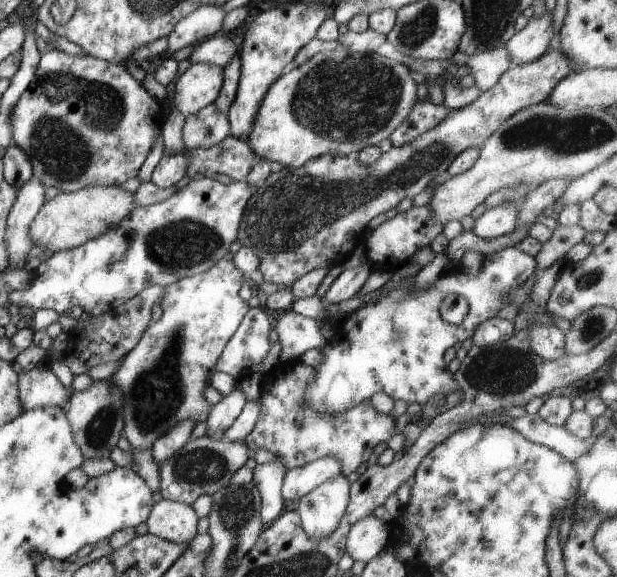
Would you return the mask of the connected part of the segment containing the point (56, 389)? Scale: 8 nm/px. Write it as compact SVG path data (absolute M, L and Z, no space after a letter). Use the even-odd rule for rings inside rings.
M34 367L26 372L22 372L17 378L19 386L18 396L23 412L28 409L33 409L34 407L49 407L50 405L63 408L63 404L70 395L50 369L40 370L38 367Z

